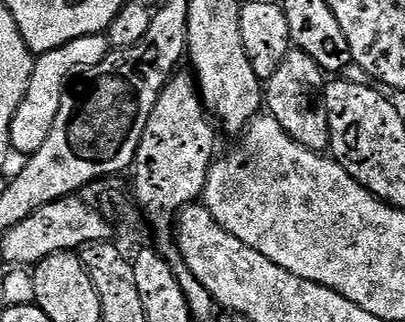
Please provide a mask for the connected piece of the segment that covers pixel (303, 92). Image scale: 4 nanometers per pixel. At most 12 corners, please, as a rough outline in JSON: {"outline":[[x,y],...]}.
{"outline":[[300,49],[266,82],[267,112],[294,143],[324,153],[325,74]]}

